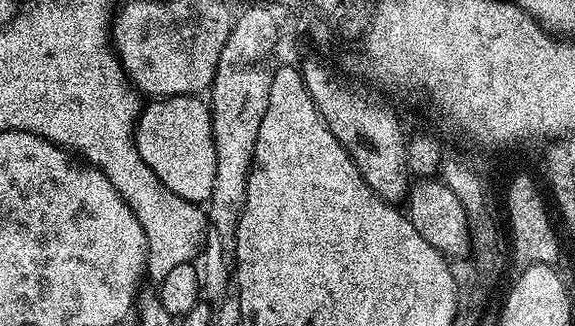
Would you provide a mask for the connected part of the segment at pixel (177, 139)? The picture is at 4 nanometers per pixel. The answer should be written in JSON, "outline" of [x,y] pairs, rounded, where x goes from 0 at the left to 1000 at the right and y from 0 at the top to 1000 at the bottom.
{"outline":[[[308,288],[297,301],[268,301],[247,328],[233,393],[233,451],[243,466],[250,503],[264,515],[270,540],[306,601],[329,620],[358,626],[376,564],[377,466],[370,417],[367,328],[350,298],[334,288]]]}

